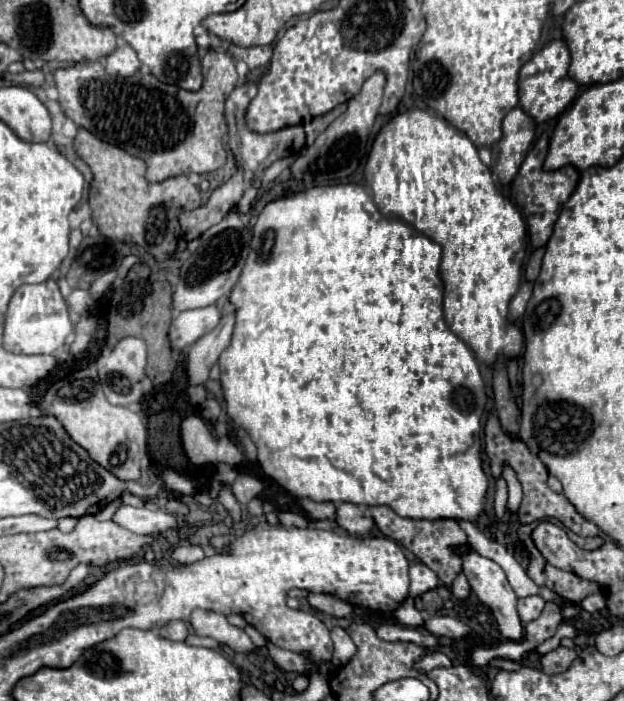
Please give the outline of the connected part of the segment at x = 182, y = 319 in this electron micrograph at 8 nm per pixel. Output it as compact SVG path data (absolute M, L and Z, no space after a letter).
M216 305L182 311L170 325L168 337L172 351L176 353L186 351L204 333L210 333L218 325L218 321L220 321L220 311L216 309Z

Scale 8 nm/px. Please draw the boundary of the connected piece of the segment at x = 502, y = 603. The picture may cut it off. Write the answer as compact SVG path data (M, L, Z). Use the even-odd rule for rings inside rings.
M468 547L468 549L464 549L464 551L458 551L458 555L462 557L462 573L466 575L472 593L474 593L484 605L488 605L488 607L492 609L502 637L512 639L512 641L520 641L520 639L524 637L524 627L522 627L522 621L520 621L520 617L518 617L518 611L516 611L518 597L514 595L512 587L508 585L508 579L506 579L506 575L504 575L502 567L500 567L498 563L494 563L492 559L486 559L486 557L482 557L480 553L476 553L472 547Z

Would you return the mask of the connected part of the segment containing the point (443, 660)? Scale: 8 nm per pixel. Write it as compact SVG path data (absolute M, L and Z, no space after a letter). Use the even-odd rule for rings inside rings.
M430 651L430 653L426 653L426 655L422 657L422 661L414 664L414 669L432 671L432 669L436 669L436 667L450 667L450 665L452 665L452 661L450 661L444 653L440 653L440 651Z

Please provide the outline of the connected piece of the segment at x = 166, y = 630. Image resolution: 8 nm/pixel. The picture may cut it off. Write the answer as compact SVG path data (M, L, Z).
M170 621L158 633L166 639L172 639L172 641L184 641L188 635L188 625L184 621Z

